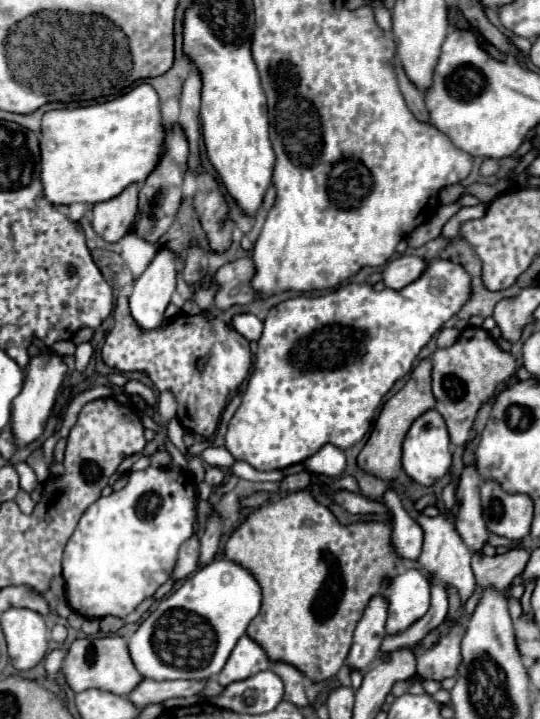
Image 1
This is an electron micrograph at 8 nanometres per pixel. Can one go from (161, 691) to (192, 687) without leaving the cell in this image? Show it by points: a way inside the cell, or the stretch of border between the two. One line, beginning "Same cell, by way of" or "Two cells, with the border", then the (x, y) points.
Same cell, by way of (185, 692)

